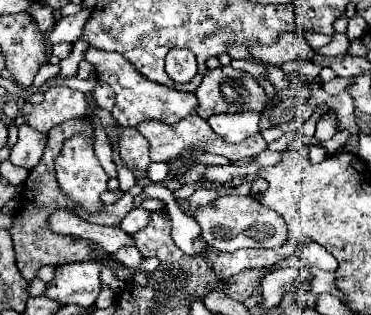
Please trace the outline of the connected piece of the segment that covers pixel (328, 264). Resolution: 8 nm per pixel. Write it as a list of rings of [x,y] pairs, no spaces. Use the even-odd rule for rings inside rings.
[[[310,243],[302,249],[302,257],[306,259],[306,263],[310,267],[316,267],[316,269],[322,269],[322,271],[328,271],[328,273],[336,273],[338,269],[338,261],[318,243]]]

